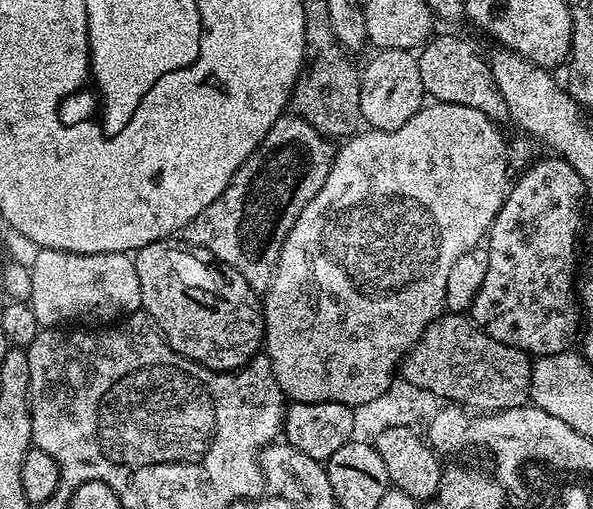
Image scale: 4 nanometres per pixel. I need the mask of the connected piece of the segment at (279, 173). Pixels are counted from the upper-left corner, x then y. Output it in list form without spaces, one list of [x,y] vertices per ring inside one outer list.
[[[281,116],[272,125],[255,154],[244,161],[230,184],[226,184],[222,196],[202,208],[182,232],[189,247],[205,255],[213,254],[221,267],[229,266],[224,268],[240,274],[254,288],[267,287],[282,244],[290,228],[294,228],[294,220],[318,196],[318,188],[326,184],[334,157],[334,146],[329,139],[299,116],[288,117]]]

